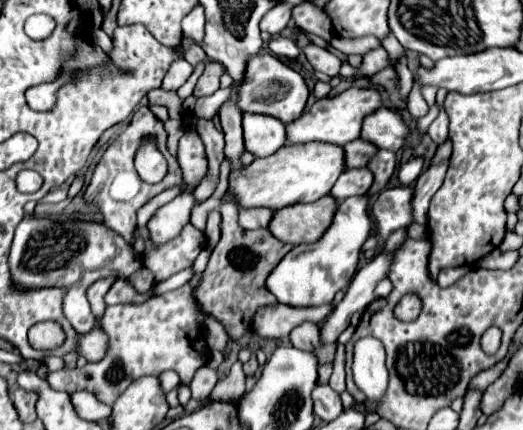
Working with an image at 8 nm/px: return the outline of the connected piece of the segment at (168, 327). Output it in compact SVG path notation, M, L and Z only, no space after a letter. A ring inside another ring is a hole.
M188 283L146 303L108 306L100 317L100 327L106 335L110 335L106 357L96 363L88 363L82 369L52 371L48 373L46 381L52 387L56 387L56 383L62 383L62 387L58 387L60 391L90 391L96 395L98 401L106 405L112 405L136 379L146 375L158 377L162 371L168 369L176 371L182 383L188 385L194 373L208 361L208 345L202 331L204 319L206 313L198 307L196 299L192 297L192 287ZM54 375L63 376L64 379L56 381Z

